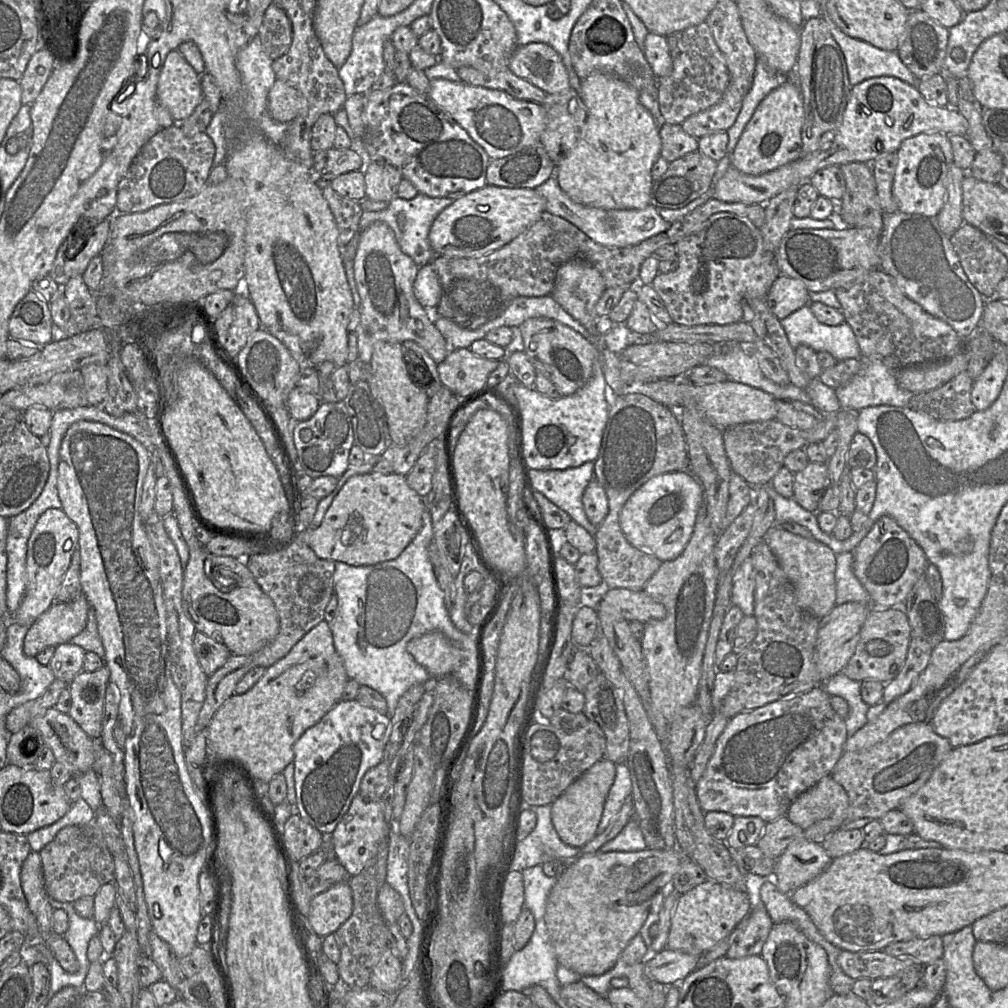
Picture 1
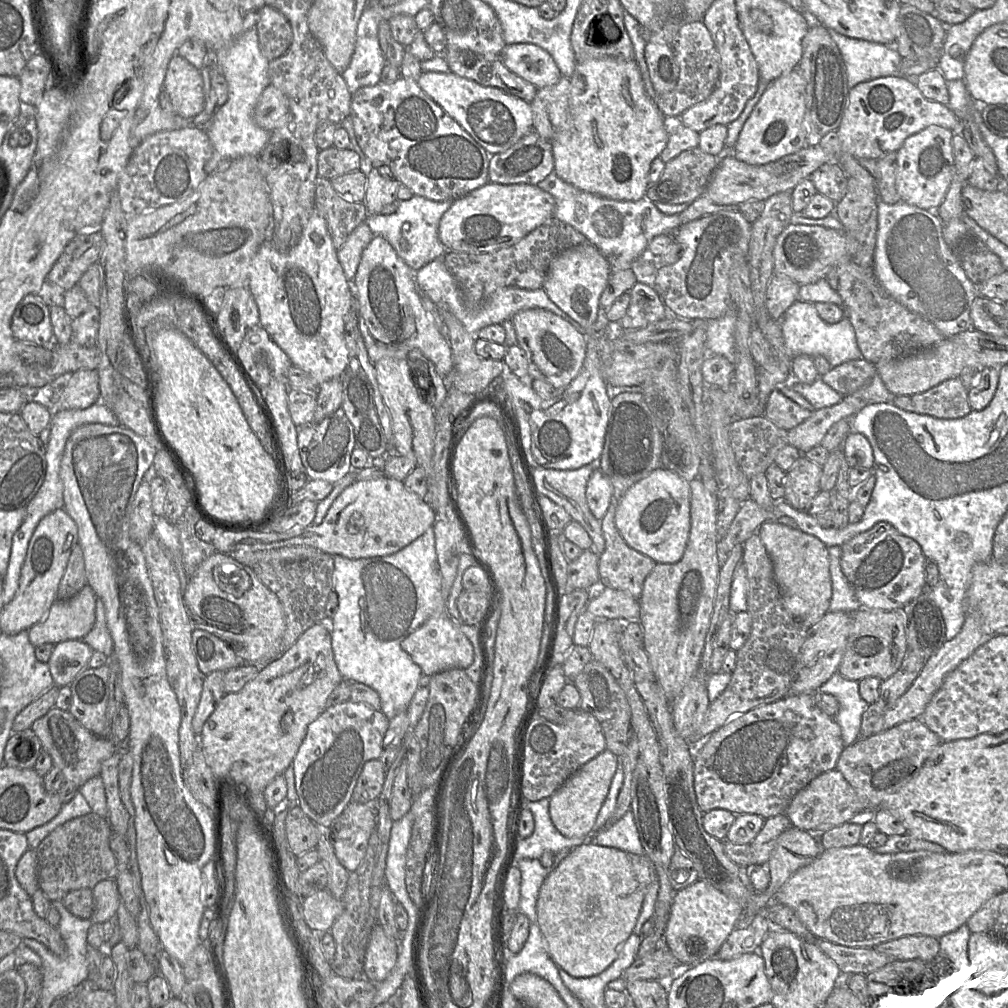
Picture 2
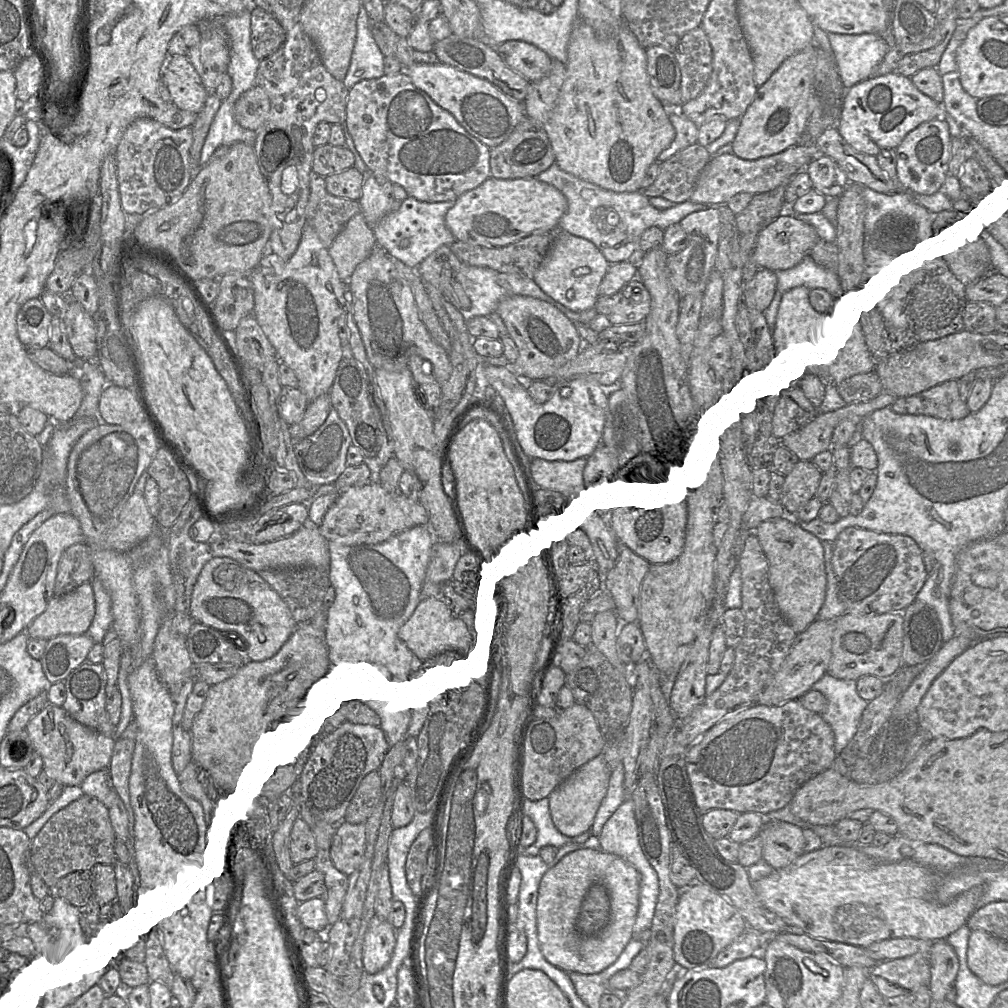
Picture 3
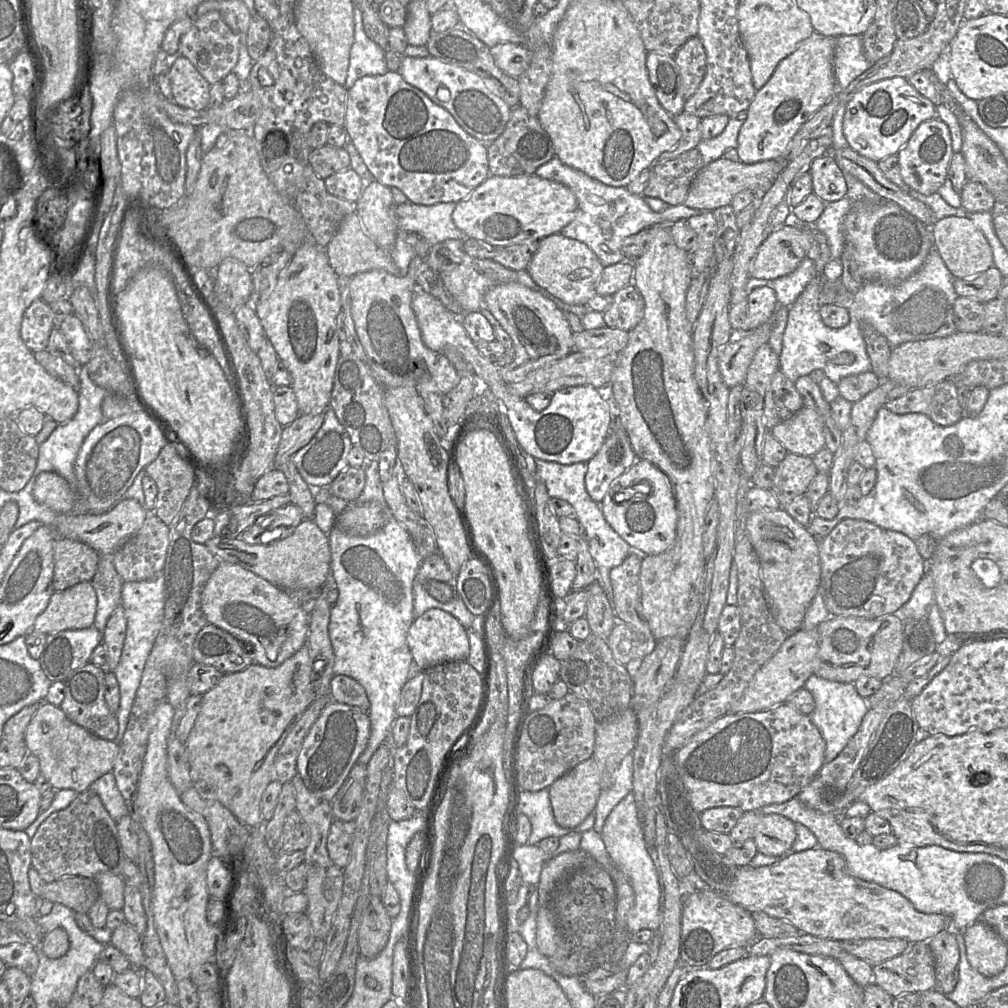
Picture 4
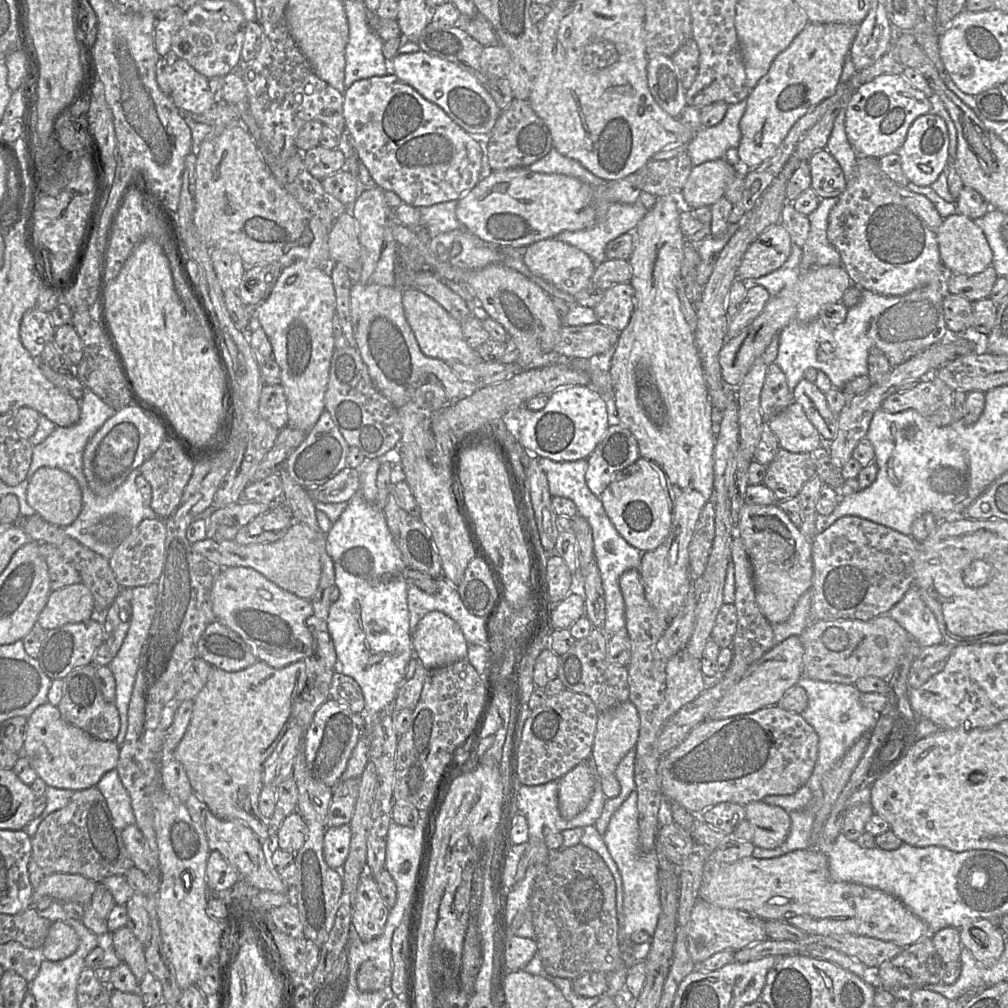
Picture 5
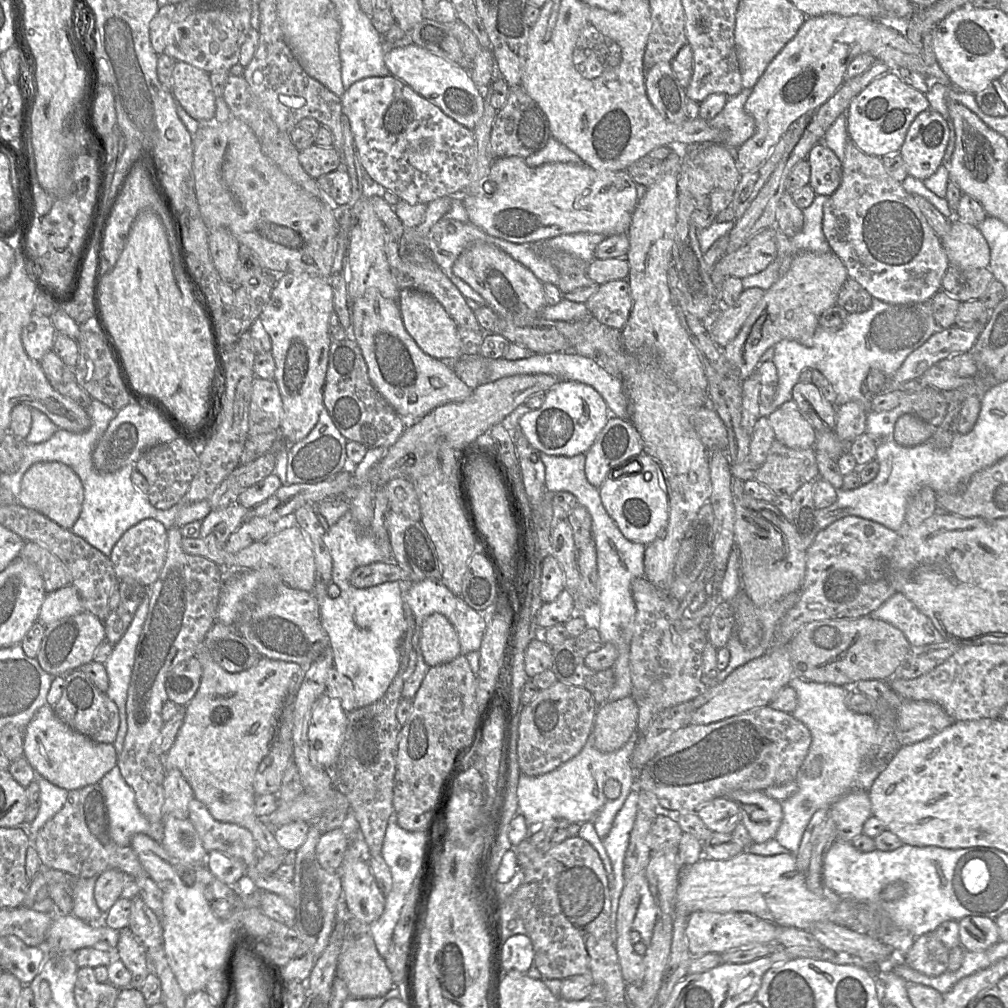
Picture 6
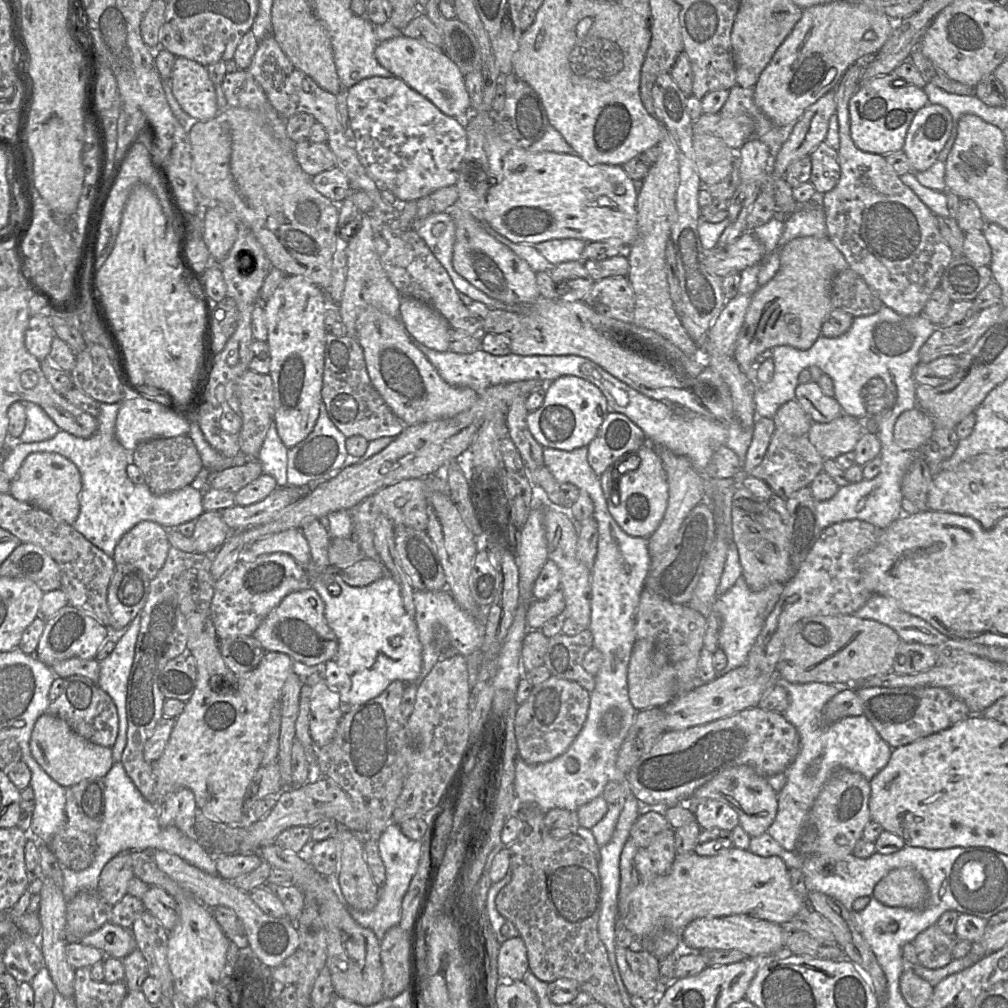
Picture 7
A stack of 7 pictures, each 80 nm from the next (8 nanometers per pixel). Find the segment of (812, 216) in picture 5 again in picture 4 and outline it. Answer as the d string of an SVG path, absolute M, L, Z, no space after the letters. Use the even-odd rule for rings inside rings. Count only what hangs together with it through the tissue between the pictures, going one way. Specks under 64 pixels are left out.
M846 196L838 201L825 203L822 214L814 222L815 228L826 236L833 260L840 260L843 251L843 221L850 206L851 202Z

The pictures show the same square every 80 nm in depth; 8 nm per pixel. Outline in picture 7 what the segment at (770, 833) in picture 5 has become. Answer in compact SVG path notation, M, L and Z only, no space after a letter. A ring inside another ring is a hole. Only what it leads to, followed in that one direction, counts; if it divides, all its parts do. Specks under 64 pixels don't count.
M747 765L729 768L700 786L688 800L687 805L692 807L696 801L704 799L718 800L735 809L739 816L740 826L751 838L767 832L778 810L777 793L768 783L767 778Z

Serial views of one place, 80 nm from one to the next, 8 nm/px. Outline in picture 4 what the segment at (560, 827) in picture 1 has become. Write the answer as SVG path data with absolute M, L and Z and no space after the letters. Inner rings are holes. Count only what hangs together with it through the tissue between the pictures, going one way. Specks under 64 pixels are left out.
M594 757L579 763L549 787L555 821L563 828L575 828L590 815L601 793L601 772Z

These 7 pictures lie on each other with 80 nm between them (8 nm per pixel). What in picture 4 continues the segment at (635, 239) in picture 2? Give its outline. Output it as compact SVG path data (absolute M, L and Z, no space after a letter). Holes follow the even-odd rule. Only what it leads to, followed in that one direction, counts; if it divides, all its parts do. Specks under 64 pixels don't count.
M556 156L539 166L535 174L538 177L561 183L574 193L578 203L576 216L559 233L586 244L596 254L604 267L622 261L630 261L633 265L634 260L627 260L621 251L622 242L626 237L658 223L673 224L680 219L688 219L705 211L711 211L694 209L680 204L677 206L669 205L665 210L655 212L646 204L643 195L632 194L625 187L605 185L582 171L563 164ZM605 221L608 221L610 231L603 235Z

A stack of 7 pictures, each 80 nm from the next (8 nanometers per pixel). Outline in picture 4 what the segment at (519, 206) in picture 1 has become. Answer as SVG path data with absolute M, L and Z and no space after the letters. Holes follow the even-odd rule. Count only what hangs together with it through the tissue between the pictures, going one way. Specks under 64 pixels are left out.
M535 173L515 177L489 175L467 198L456 203L452 221L470 239L508 246L559 233L575 218L577 207L570 188Z

